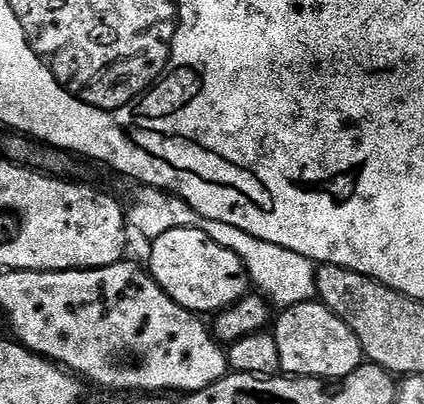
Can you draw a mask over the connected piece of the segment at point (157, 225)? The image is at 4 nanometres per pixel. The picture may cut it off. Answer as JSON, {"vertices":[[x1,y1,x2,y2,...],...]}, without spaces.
{"vertices":[[141,185,137,190,140,191,133,196,132,207,130,205,127,207,126,221,135,233,137,230,145,240,162,236,162,232,170,232,174,228,198,228,206,232,210,240,222,244,222,248,230,248,230,252,238,255,248,270,251,285,267,298,273,307,297,306,303,302,311,302,317,297,317,263,306,256,298,256,298,252,290,252,290,248,278,248,278,244,258,240,258,236,250,236,250,232,234,228,234,224,222,224,222,220,203,218,198,211,190,208,188,202,183,202,175,194,145,185]]}

